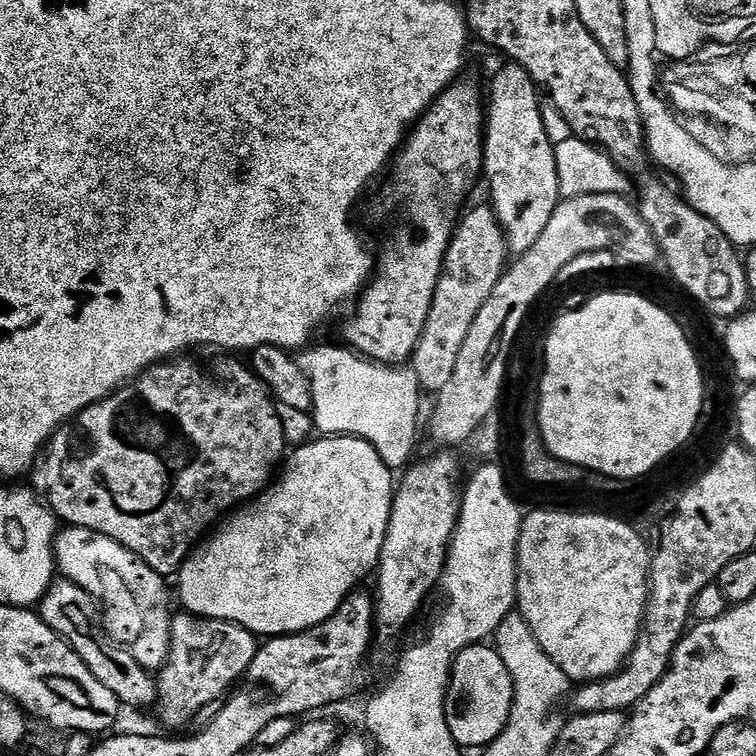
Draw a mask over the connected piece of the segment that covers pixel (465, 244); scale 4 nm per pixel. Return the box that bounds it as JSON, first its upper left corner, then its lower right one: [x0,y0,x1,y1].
[410,203,509,393]

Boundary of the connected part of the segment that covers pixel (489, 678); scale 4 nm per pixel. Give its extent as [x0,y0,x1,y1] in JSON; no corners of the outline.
[444,642,513,750]

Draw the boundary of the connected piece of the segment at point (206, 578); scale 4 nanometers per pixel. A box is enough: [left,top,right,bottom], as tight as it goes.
[178,436,394,638]

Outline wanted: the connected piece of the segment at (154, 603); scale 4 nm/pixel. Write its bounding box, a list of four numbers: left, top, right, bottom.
[56,526,172,670]

